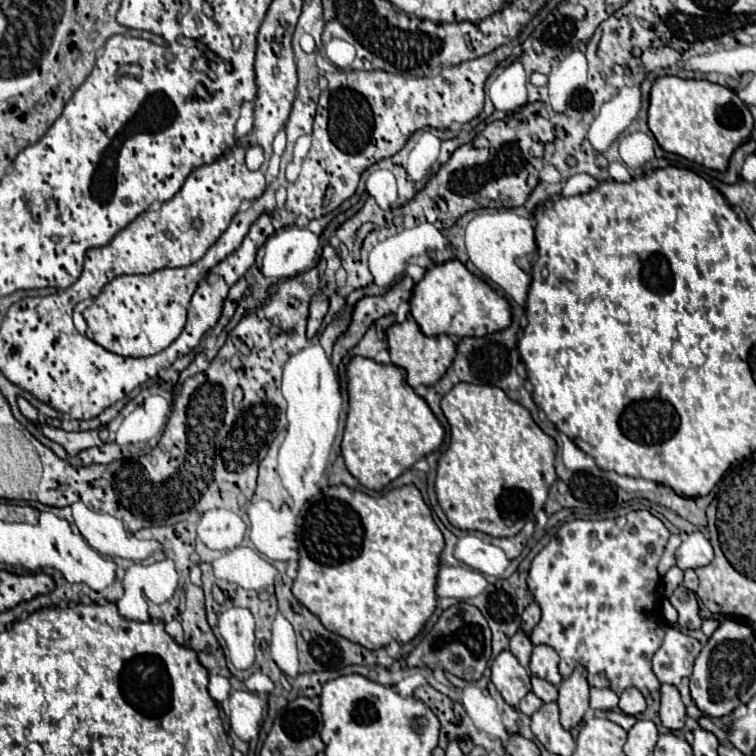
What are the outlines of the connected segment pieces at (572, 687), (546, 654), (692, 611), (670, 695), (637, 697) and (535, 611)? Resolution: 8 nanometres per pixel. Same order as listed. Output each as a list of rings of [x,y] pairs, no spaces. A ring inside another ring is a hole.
[[[577,666],[559,688],[557,704],[561,710],[561,726],[567,730],[573,730],[577,724],[581,724],[585,712],[589,710],[589,684],[585,674],[585,668]]]
[[[535,646],[533,648],[531,664],[529,664],[529,670],[533,676],[539,676],[539,678],[559,686],[563,678],[559,676],[557,664],[559,664],[559,656],[551,646]]]
[[[679,586],[673,594],[671,594],[671,604],[679,614],[677,626],[687,628],[687,630],[699,630],[701,628],[701,614],[699,614],[699,604],[697,604],[697,596],[695,592]]]
[[[663,684],[661,686],[661,710],[659,710],[661,724],[667,730],[677,732],[677,730],[685,728],[685,716],[687,714],[685,714],[685,706],[681,702],[679,690],[675,686]]]
[[[627,688],[619,696],[619,708],[621,708],[621,712],[635,716],[635,714],[641,714],[647,708],[647,704],[645,704],[643,694],[637,688]]]
[[[531,602],[531,604],[525,608],[523,616],[521,616],[521,620],[523,620],[523,622],[521,622],[521,630],[529,636],[531,630],[537,626],[539,618],[541,618],[541,610],[539,610],[539,606],[537,606],[535,602]]]

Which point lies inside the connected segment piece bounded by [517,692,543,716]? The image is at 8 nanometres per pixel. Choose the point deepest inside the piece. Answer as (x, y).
(530, 703)

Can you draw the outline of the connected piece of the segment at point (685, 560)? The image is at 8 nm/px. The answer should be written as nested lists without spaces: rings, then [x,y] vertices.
[[[693,532],[685,536],[675,556],[677,556],[677,566],[681,570],[687,570],[687,568],[695,570],[699,566],[707,566],[713,560],[713,548],[701,532]]]

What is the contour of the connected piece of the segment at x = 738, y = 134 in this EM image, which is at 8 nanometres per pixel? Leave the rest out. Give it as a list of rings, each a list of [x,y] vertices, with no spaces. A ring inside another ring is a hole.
[[[677,76],[657,78],[651,88],[649,128],[659,146],[705,168],[725,172],[729,158],[753,130],[753,116],[739,96],[725,86],[707,80],[683,80]]]

